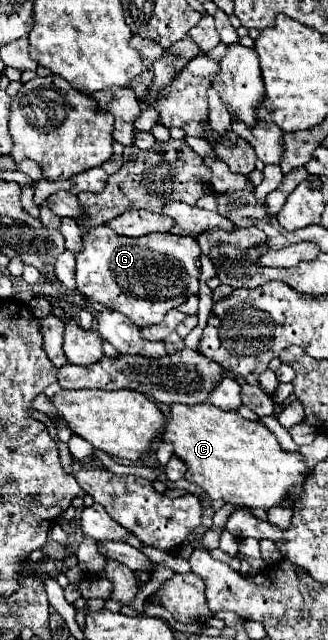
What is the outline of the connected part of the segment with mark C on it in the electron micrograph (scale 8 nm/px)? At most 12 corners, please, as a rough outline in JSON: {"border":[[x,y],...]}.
{"border":[[172,405],[164,441],[212,501],[300,503],[310,473],[258,421]]}

